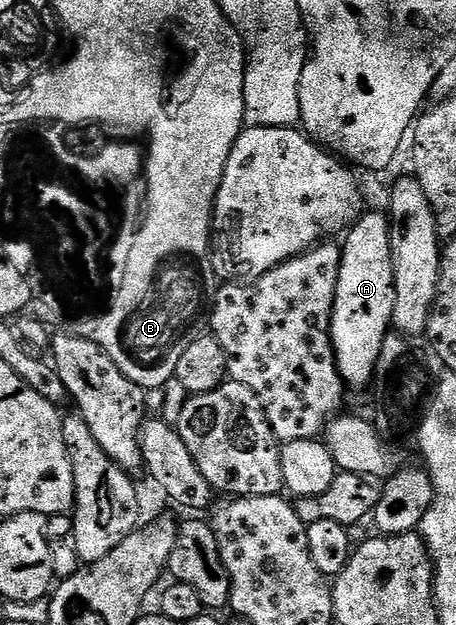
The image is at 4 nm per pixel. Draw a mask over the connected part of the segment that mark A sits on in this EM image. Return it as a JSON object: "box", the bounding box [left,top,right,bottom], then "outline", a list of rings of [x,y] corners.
{"box":[330,213,394,386],"outline":[[[363,213],[350,227],[341,243],[342,263],[336,284],[330,334],[338,374],[350,386],[366,386],[375,381],[382,345],[394,321],[394,261],[390,251],[390,220],[385,213]]]}

